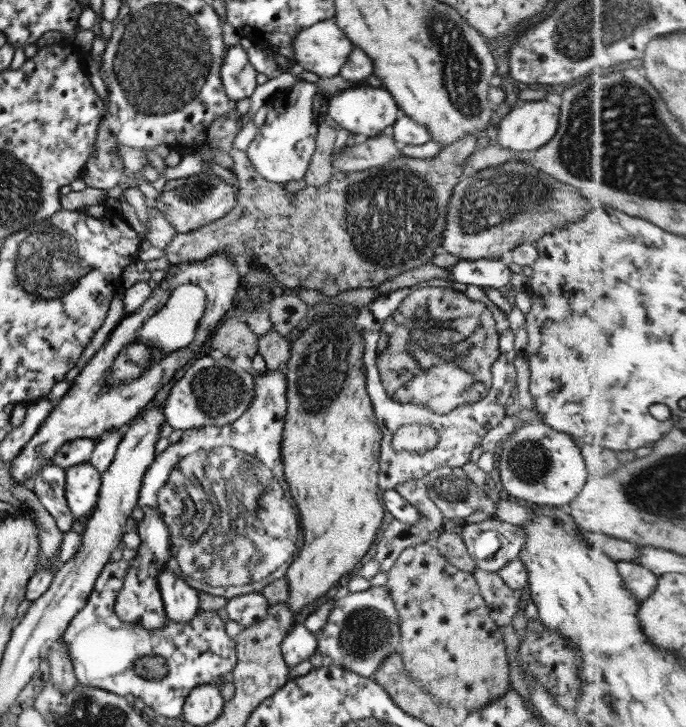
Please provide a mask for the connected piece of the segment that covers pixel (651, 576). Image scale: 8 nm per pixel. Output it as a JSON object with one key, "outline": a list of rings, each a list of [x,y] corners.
{"outline":[[[617,561],[621,577],[624,578],[625,586],[635,593],[635,597],[643,602],[651,596],[658,585],[659,576],[649,570],[643,564],[631,561]]]}

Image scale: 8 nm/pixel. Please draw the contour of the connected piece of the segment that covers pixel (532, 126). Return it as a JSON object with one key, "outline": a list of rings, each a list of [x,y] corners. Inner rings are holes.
{"outline":[[[547,100],[517,103],[498,123],[496,142],[511,151],[537,150],[553,138],[559,108]]]}

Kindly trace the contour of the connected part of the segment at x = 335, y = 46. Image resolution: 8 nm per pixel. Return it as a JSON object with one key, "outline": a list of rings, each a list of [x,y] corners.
{"outline":[[[325,19],[299,30],[293,41],[293,58],[295,63],[307,72],[313,72],[320,78],[329,78],[338,74],[341,66],[345,64],[345,59],[353,49],[352,42],[345,36],[345,33],[334,23],[334,19]]]}

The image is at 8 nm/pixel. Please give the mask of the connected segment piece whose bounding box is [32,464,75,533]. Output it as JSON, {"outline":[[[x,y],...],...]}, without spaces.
{"outline":[[[45,465],[33,478],[33,493],[43,508],[53,517],[61,532],[69,531],[75,520],[64,497],[65,470],[57,465]]]}

